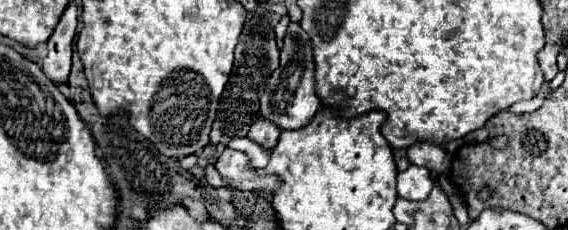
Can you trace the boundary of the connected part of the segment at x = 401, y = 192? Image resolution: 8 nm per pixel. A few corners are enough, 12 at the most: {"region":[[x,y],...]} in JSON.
{"region":[[410,166],[398,174],[398,196],[424,200],[432,190],[430,170]]}

